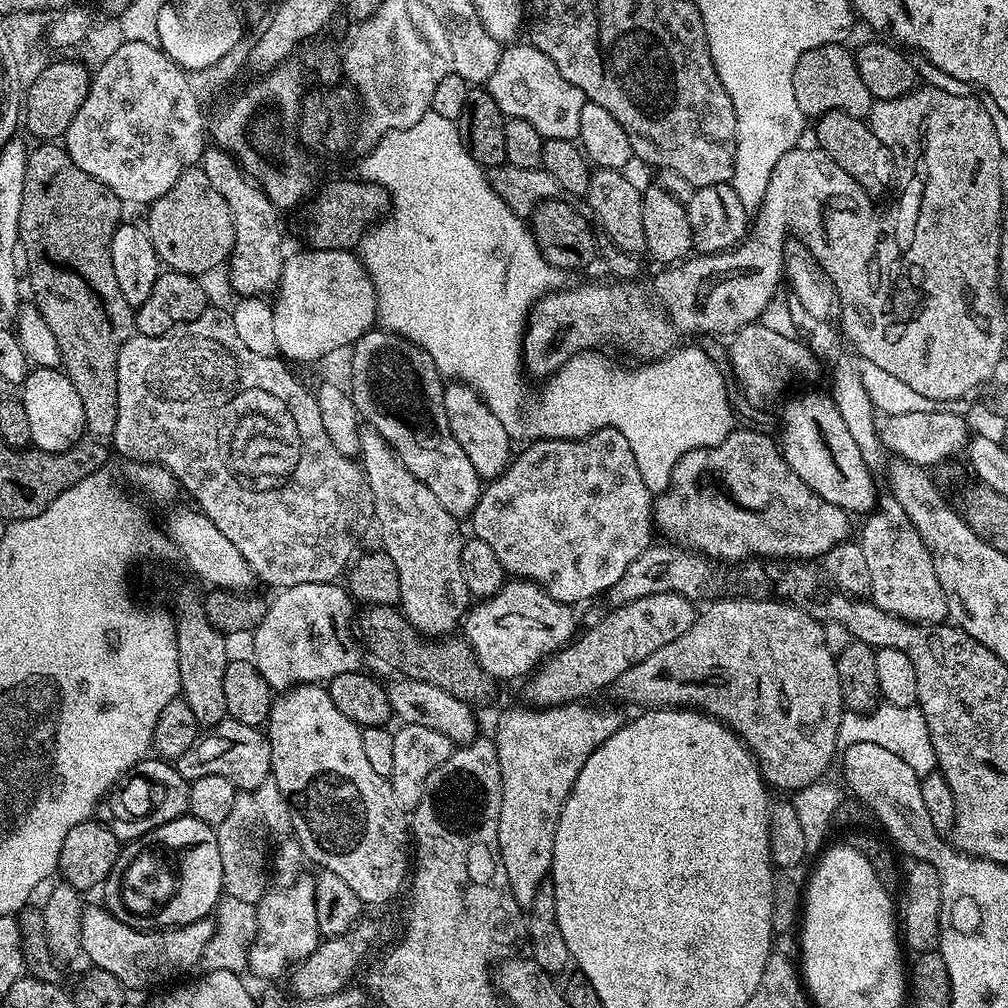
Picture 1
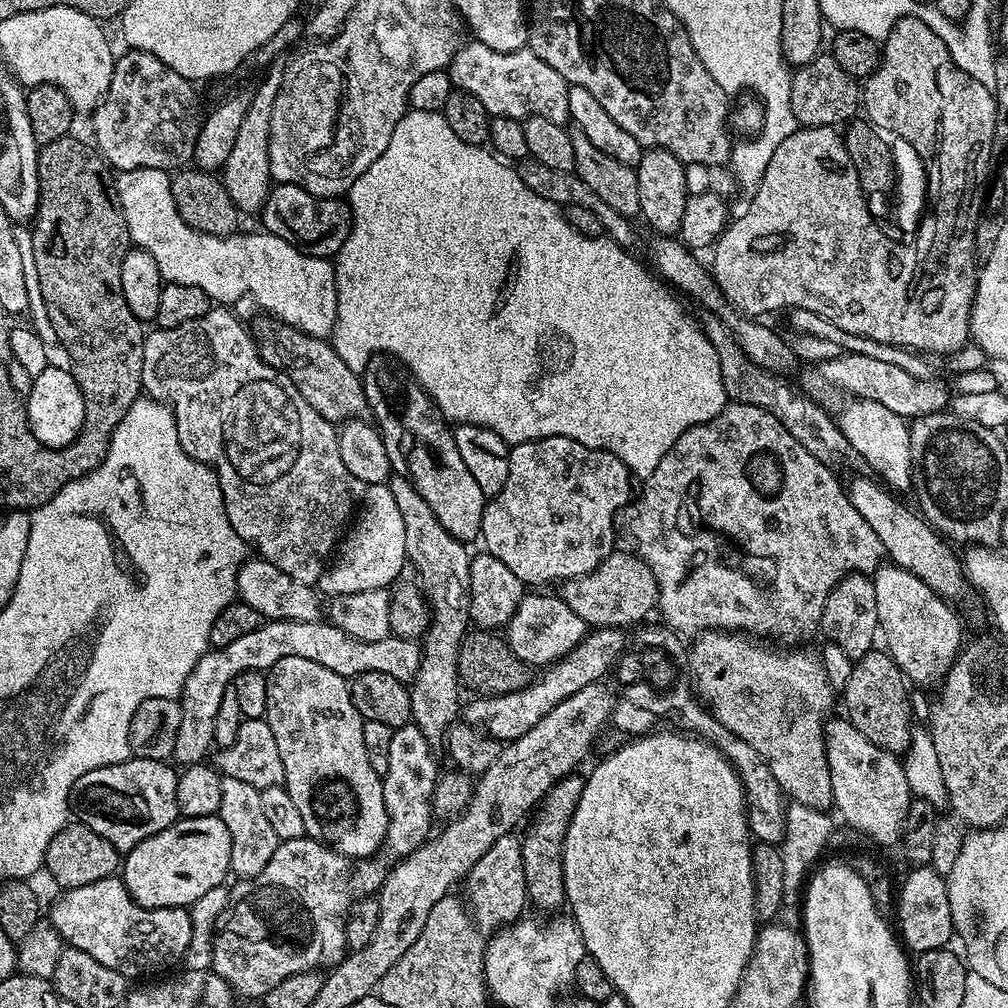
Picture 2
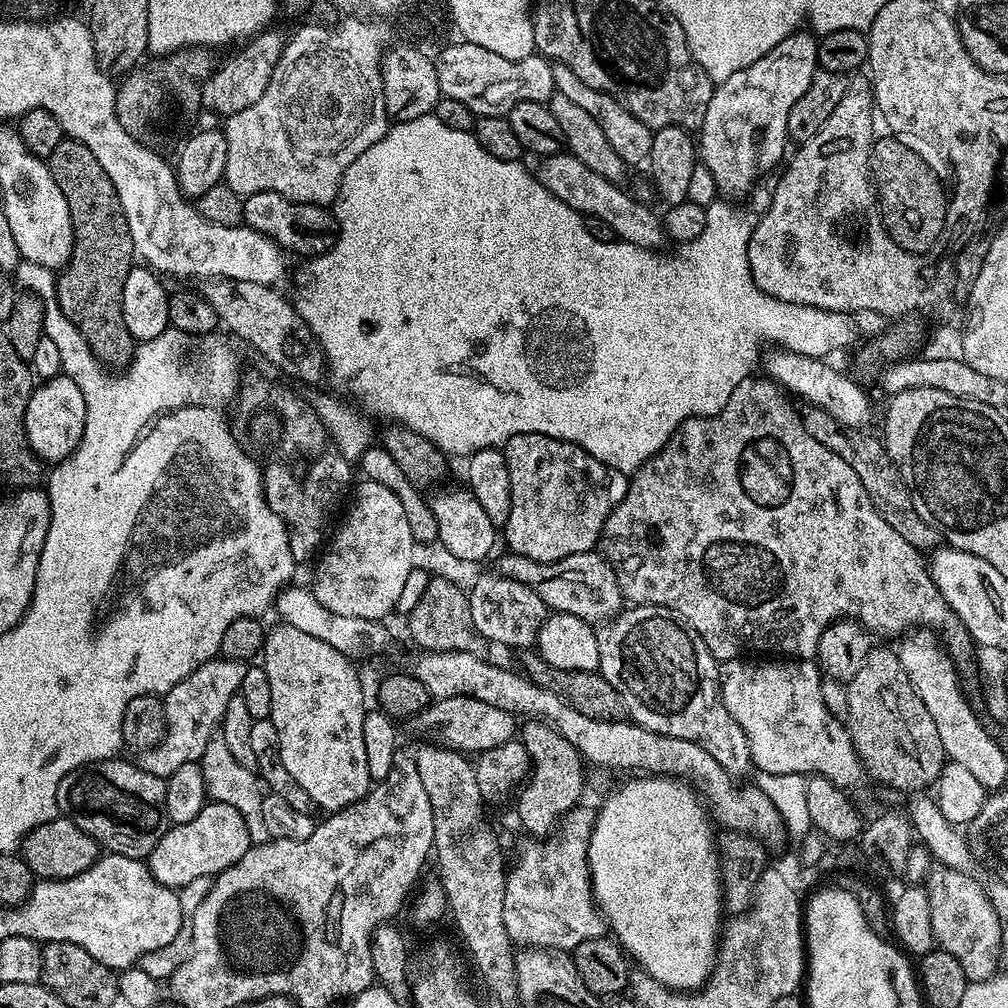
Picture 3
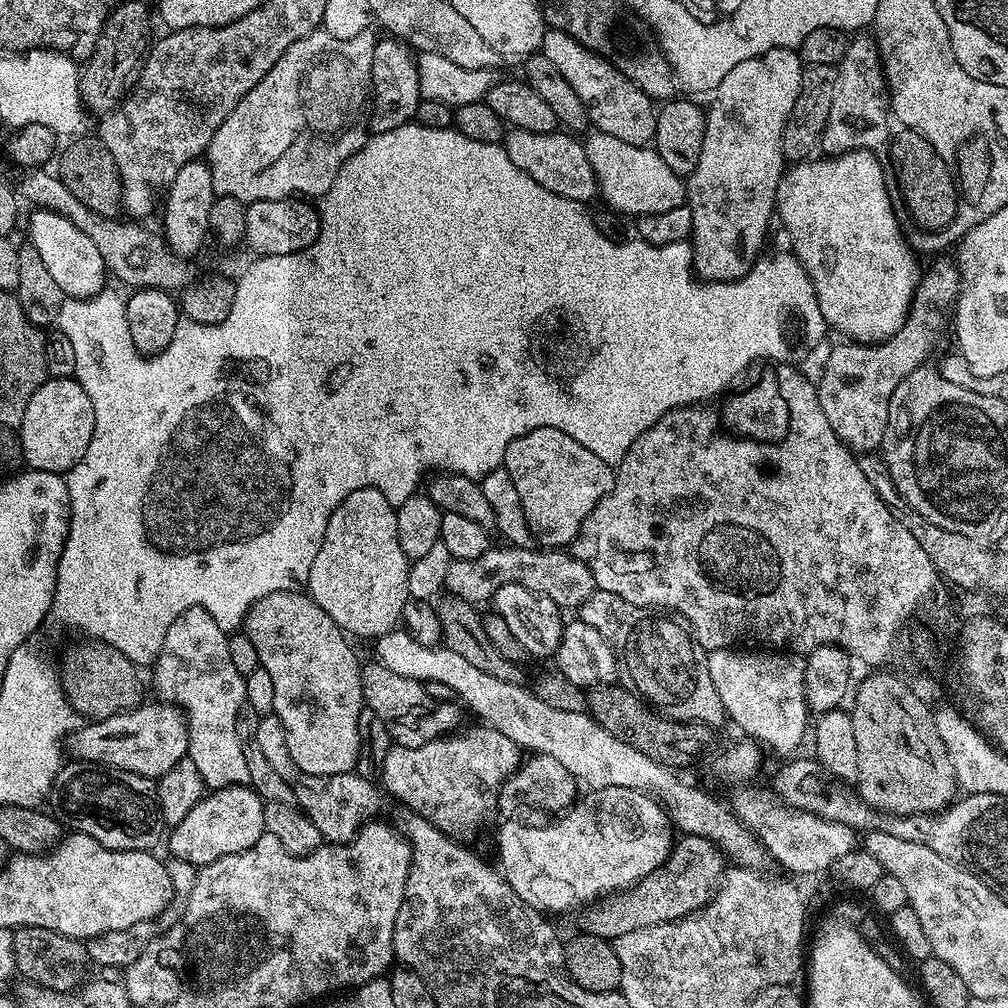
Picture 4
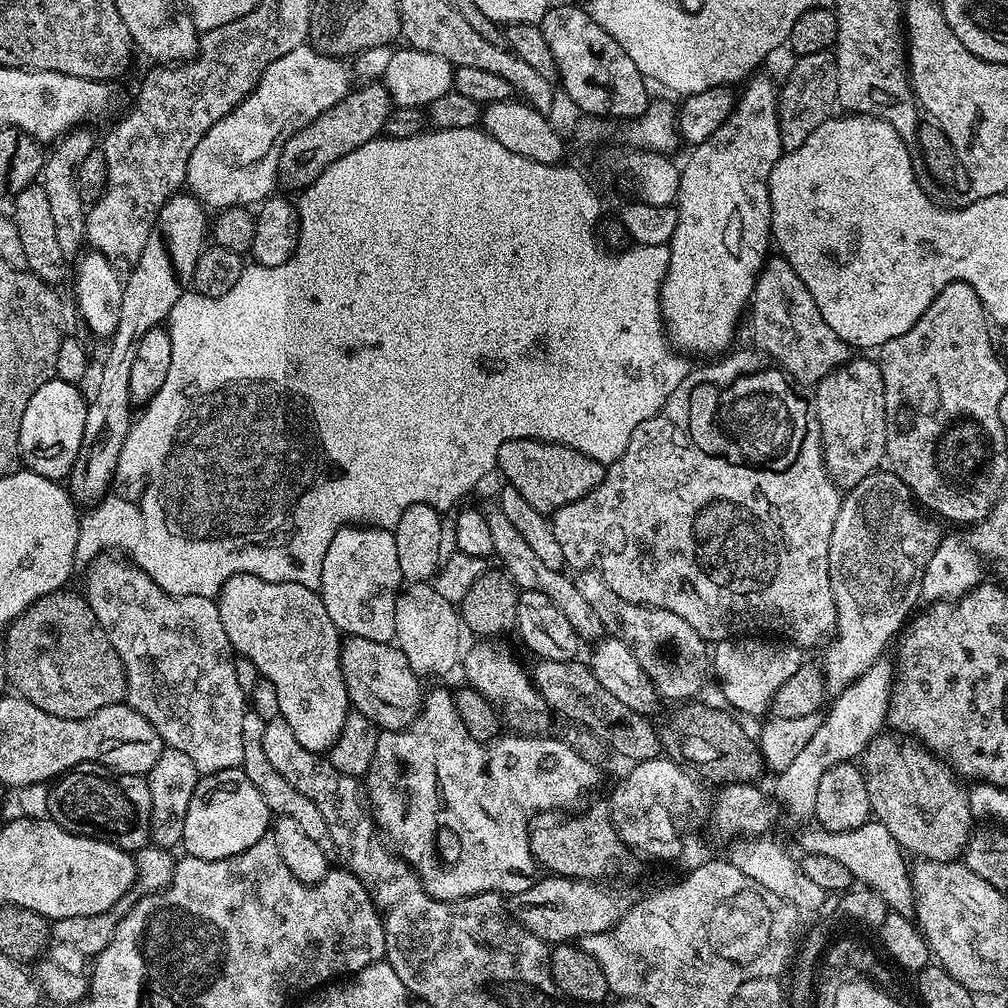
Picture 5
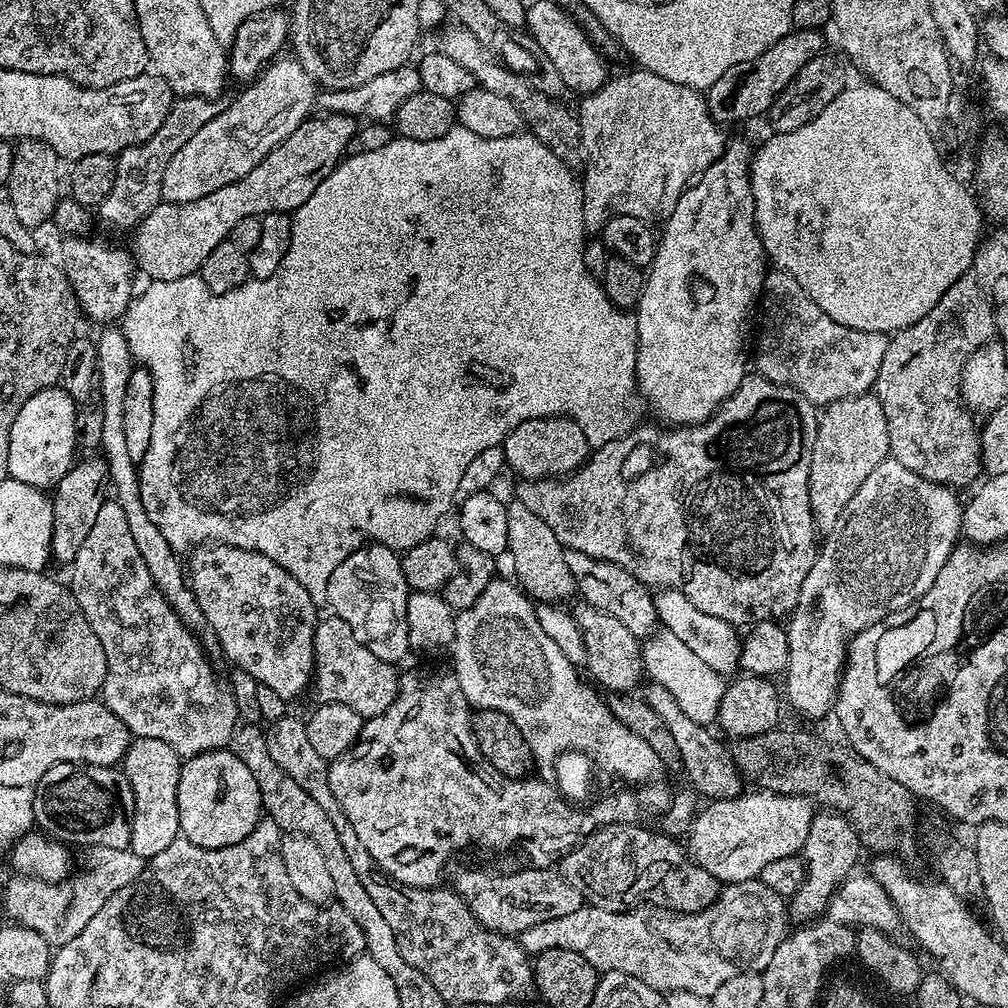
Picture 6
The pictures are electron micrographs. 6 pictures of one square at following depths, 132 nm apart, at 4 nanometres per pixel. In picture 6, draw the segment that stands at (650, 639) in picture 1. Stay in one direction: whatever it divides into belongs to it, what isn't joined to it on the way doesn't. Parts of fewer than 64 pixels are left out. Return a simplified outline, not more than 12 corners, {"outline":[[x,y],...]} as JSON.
{"outline":[[335,614],[314,634],[321,704],[381,716],[398,672]]}

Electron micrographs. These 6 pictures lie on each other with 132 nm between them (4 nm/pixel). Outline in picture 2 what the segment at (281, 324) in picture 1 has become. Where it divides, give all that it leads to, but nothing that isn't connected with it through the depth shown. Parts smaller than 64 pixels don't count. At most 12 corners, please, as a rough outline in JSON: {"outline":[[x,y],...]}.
{"outline":[[172,176],[115,177],[135,247],[170,284],[331,337],[336,265],[263,230],[211,236]]}

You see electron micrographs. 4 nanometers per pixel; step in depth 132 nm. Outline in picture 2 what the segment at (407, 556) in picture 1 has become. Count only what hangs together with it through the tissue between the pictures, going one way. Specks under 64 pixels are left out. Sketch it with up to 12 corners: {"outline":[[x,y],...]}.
{"outline":[[403,476],[390,487],[428,597],[411,723],[445,743],[462,712],[470,552]]}

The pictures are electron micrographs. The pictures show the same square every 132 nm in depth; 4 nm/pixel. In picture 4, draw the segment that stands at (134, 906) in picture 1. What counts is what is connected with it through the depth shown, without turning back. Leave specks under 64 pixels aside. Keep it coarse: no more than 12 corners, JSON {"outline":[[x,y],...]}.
{"outline":[[215,789],[167,833],[171,855],[203,866],[265,833],[260,795]]}

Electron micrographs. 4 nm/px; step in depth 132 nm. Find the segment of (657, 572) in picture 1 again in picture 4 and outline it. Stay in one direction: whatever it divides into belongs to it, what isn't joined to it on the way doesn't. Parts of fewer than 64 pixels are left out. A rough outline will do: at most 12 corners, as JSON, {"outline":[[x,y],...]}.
{"outline":[[490,546],[452,560],[445,589],[473,606],[518,583],[561,610],[597,591],[571,551]]}

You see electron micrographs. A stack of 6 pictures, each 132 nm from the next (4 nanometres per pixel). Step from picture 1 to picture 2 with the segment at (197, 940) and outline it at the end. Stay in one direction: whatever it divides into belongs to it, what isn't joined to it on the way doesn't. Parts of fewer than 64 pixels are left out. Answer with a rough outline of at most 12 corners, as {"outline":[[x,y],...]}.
{"outline":[[119,875],[67,889],[50,919],[129,978],[183,961],[188,908],[143,908]]}

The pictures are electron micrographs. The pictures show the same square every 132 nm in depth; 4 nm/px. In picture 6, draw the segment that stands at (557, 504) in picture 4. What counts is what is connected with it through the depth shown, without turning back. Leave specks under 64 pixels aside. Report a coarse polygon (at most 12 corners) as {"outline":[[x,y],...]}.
{"outline":[[567,416],[527,420],[504,439],[520,480],[563,478],[590,449]]}

